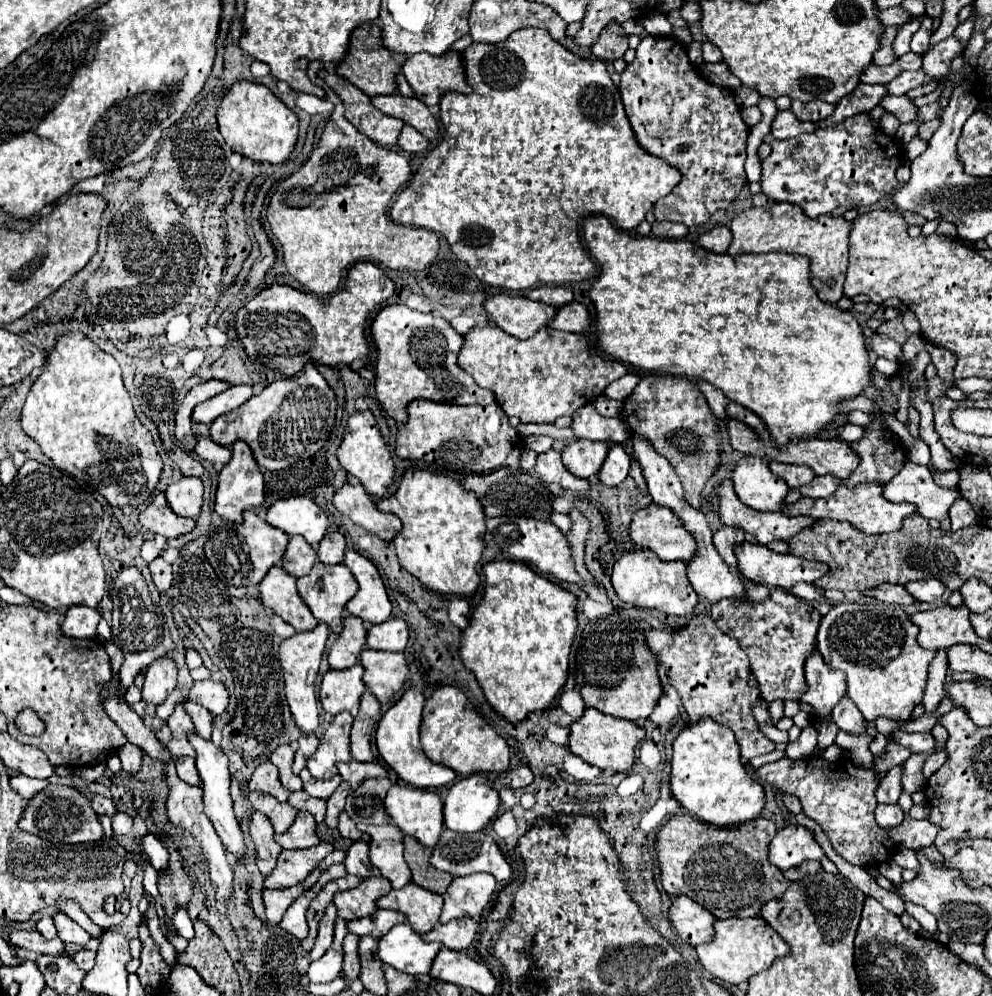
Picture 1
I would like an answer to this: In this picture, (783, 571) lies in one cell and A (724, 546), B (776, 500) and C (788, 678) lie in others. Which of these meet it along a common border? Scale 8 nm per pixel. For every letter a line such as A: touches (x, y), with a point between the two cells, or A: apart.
A: touches (734, 552)
B: apart
C: touches (779, 587)

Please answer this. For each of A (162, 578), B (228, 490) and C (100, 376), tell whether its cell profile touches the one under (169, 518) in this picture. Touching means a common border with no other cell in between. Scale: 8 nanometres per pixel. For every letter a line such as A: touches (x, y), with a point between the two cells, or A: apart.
A: apart
B: apart
C: touches (148, 502)

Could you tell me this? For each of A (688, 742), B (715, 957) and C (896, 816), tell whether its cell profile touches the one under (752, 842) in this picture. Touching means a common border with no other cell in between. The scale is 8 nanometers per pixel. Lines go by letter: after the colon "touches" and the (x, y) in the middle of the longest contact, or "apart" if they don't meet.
A: touches (714, 824)
B: touches (738, 917)
C: apart

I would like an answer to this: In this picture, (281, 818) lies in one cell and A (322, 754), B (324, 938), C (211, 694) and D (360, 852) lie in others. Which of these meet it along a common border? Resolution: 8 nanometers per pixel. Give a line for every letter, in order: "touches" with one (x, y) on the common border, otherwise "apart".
A: apart
B: apart
C: apart
D: apart

